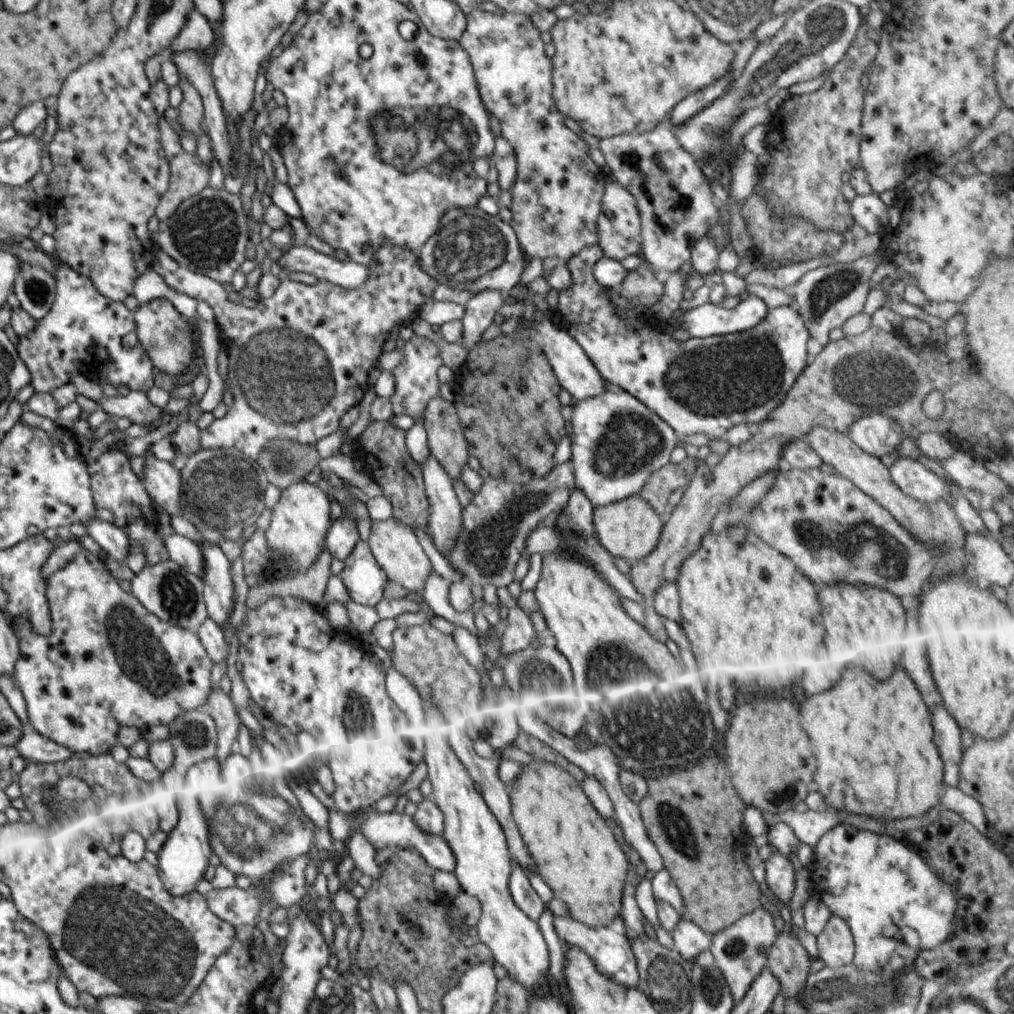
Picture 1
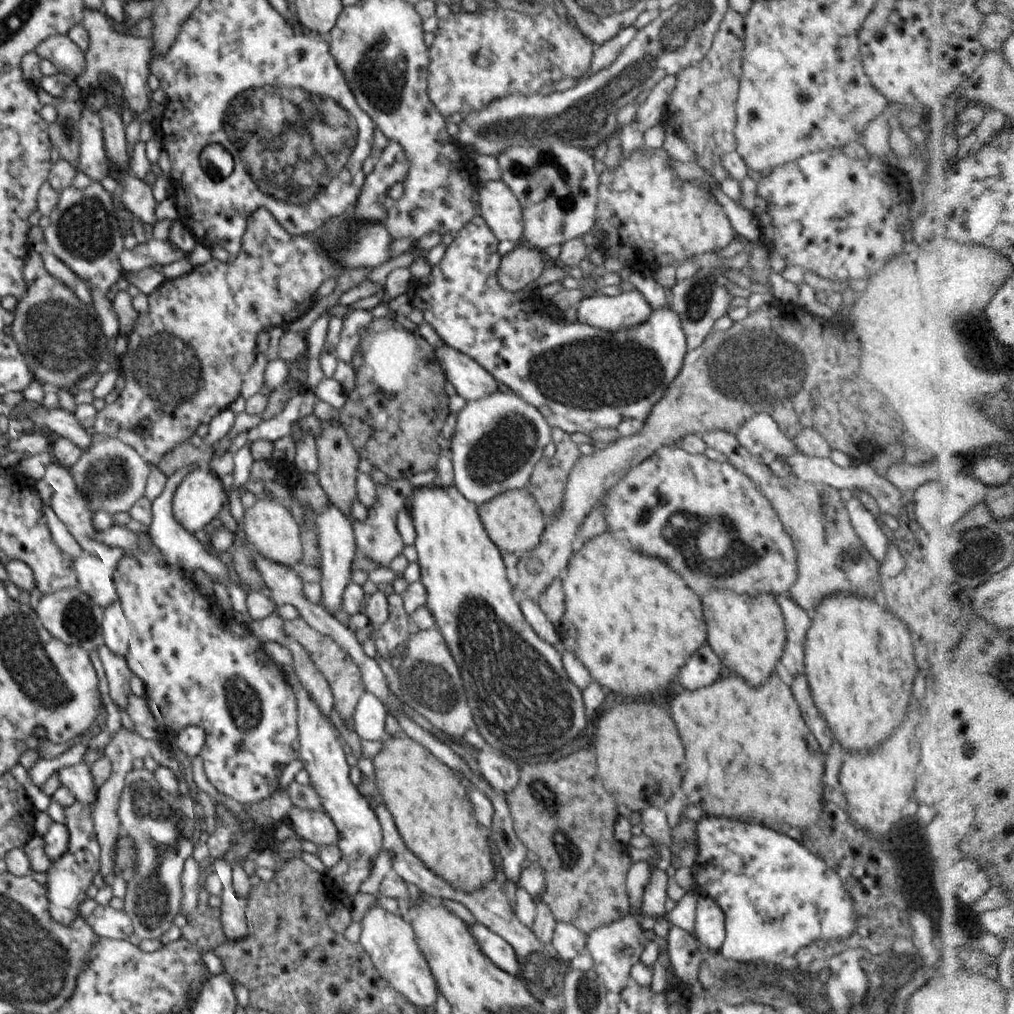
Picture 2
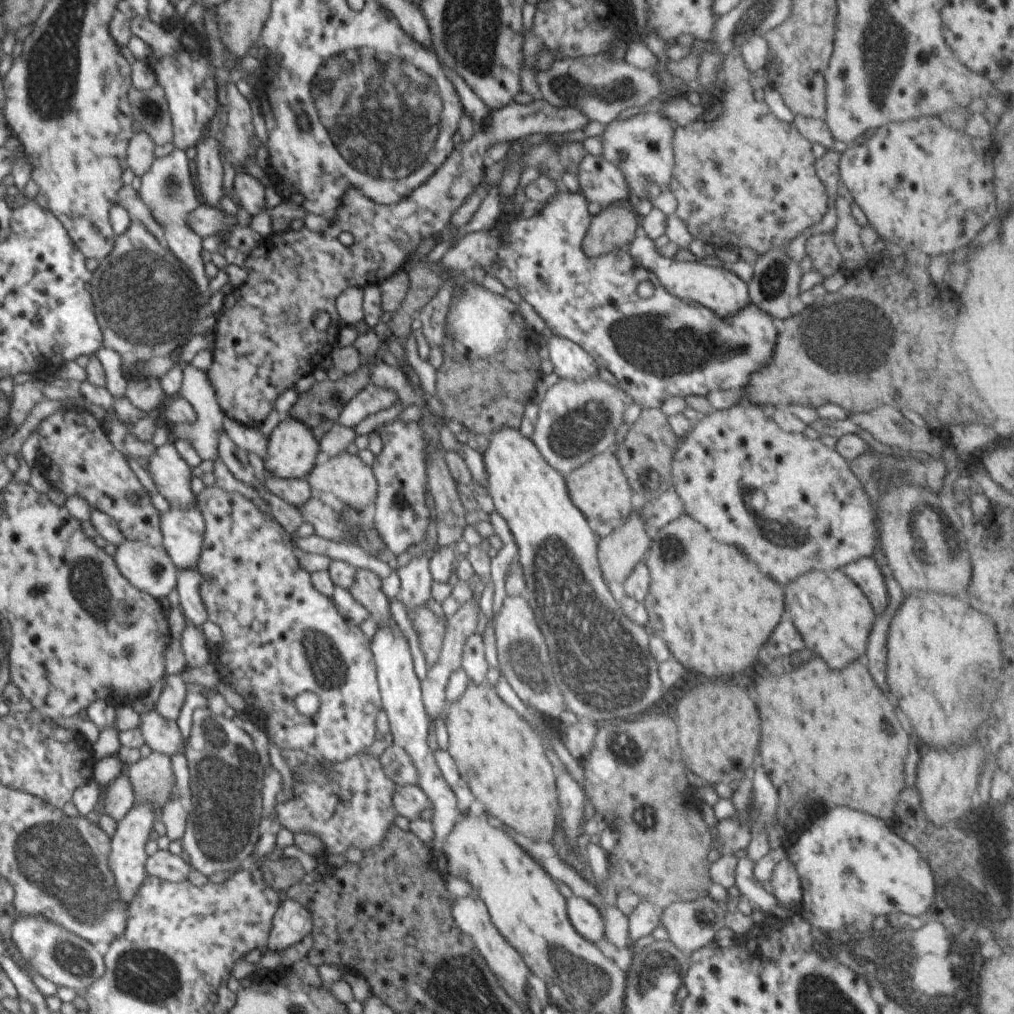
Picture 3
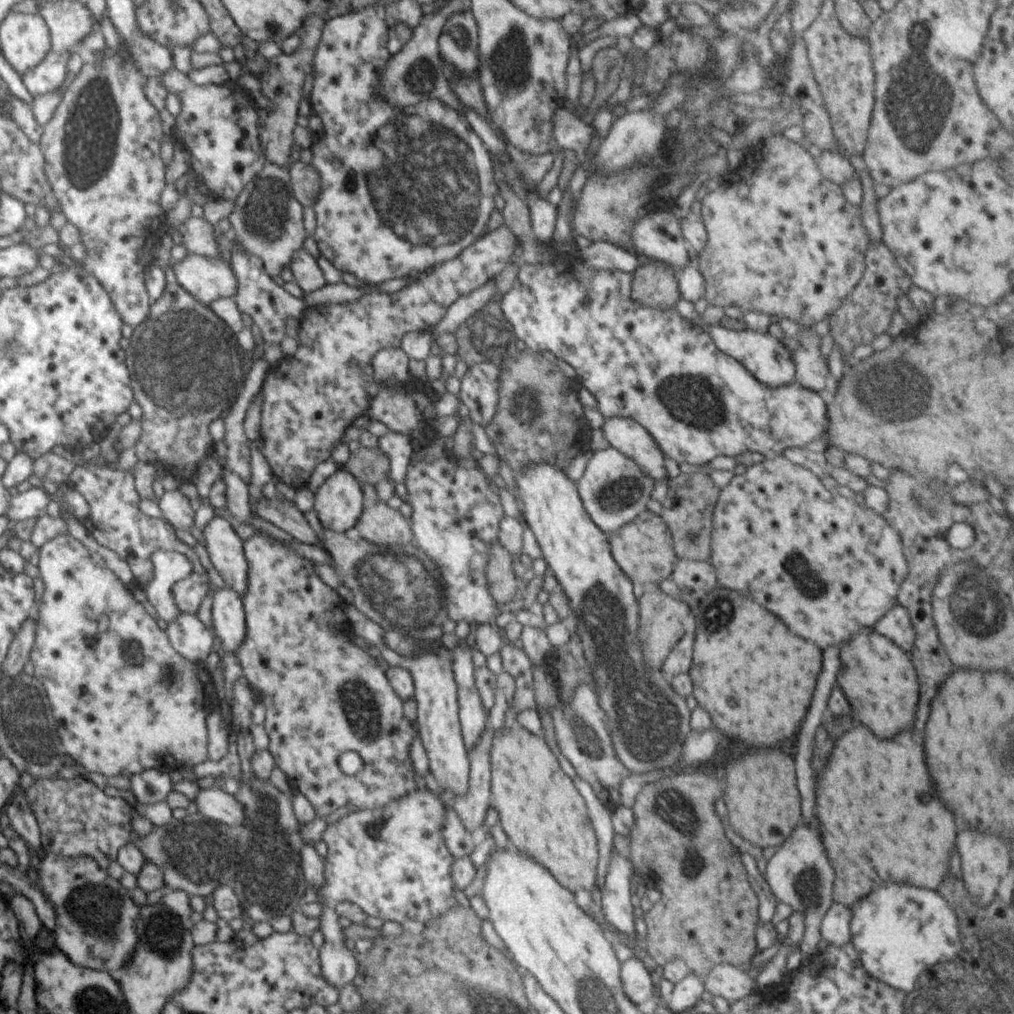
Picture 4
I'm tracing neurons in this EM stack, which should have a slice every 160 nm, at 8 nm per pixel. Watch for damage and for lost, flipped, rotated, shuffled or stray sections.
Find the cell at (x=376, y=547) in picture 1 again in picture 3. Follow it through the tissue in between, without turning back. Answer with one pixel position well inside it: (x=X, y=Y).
(x=346, y=480)

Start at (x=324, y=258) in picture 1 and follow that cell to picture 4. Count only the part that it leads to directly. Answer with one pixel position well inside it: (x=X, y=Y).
(x=207, y=279)

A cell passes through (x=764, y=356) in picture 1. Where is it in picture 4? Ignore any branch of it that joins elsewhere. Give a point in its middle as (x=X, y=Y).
(x=651, y=366)

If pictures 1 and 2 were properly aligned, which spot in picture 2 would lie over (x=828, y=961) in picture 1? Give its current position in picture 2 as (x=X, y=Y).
(x=697, y=950)

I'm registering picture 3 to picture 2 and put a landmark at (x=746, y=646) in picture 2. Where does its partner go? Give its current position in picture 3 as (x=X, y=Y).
(x=821, y=614)

